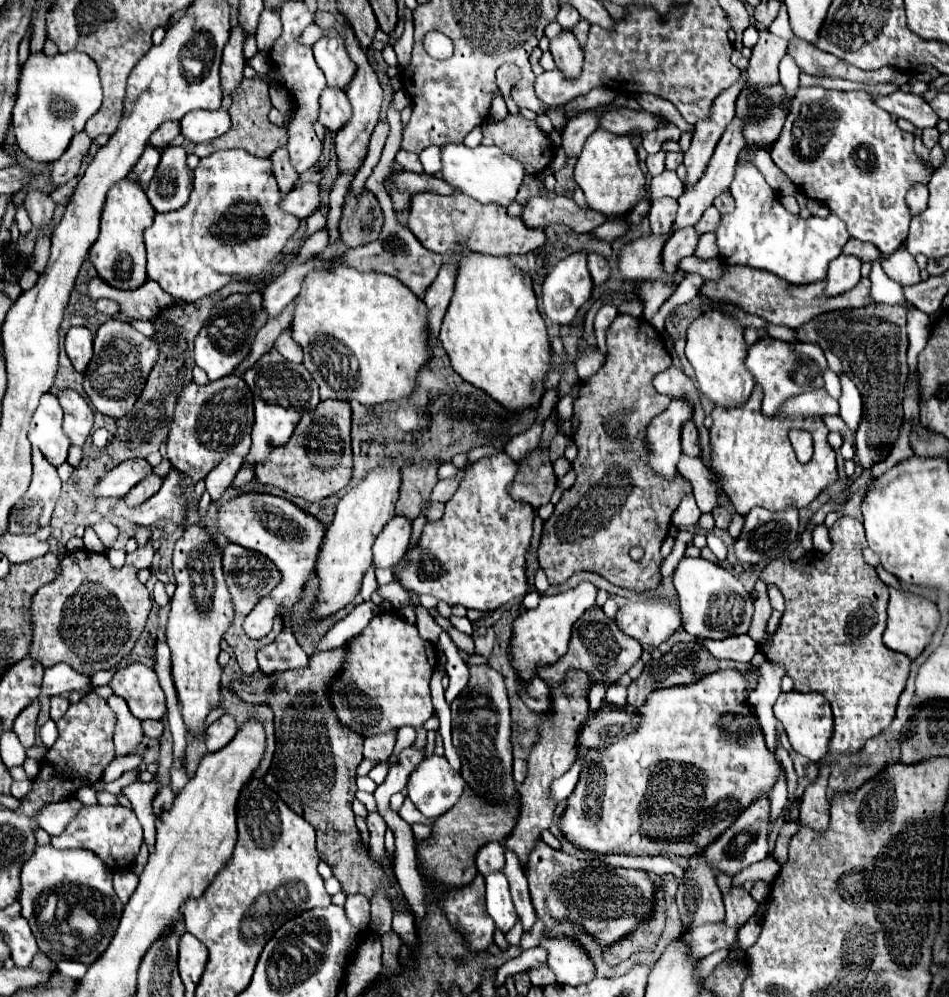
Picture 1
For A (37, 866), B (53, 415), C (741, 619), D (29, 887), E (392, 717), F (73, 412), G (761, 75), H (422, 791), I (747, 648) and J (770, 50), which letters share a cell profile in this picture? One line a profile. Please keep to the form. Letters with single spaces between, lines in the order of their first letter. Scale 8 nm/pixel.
A D
B
C
E
F
G J
H
I

